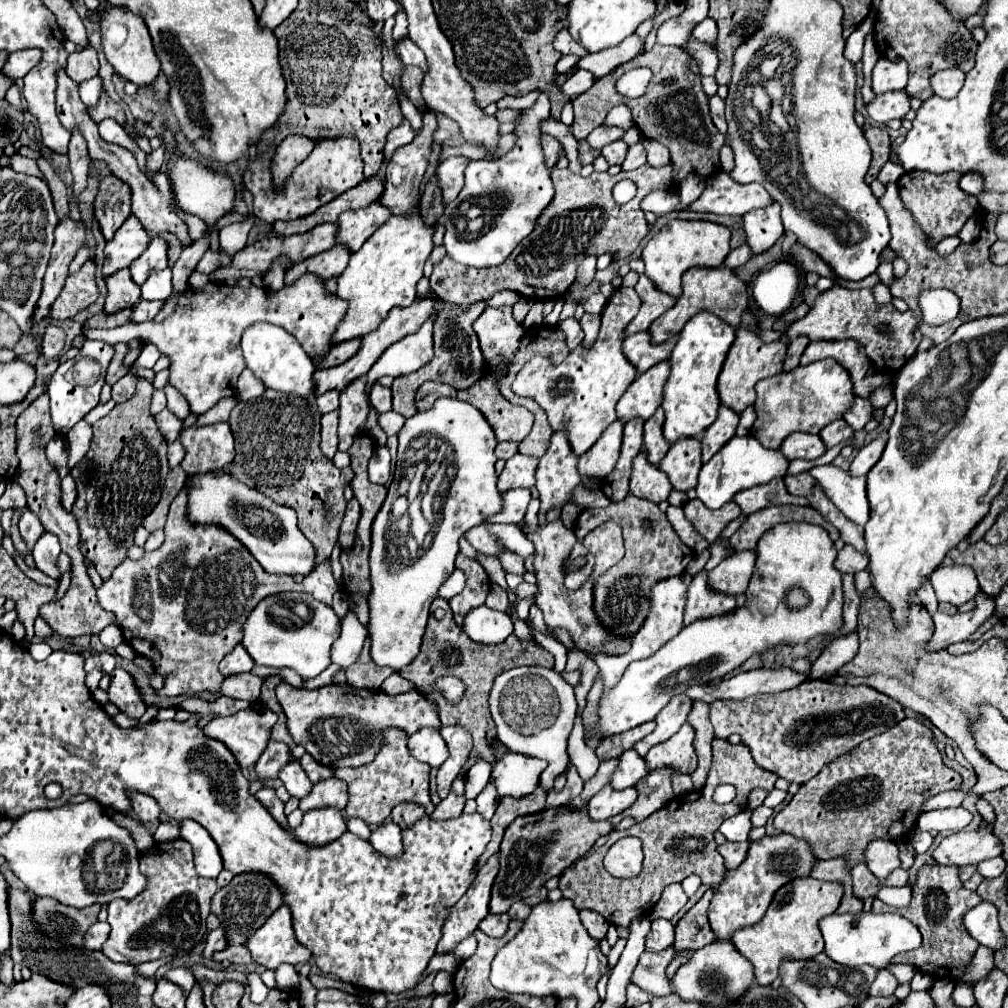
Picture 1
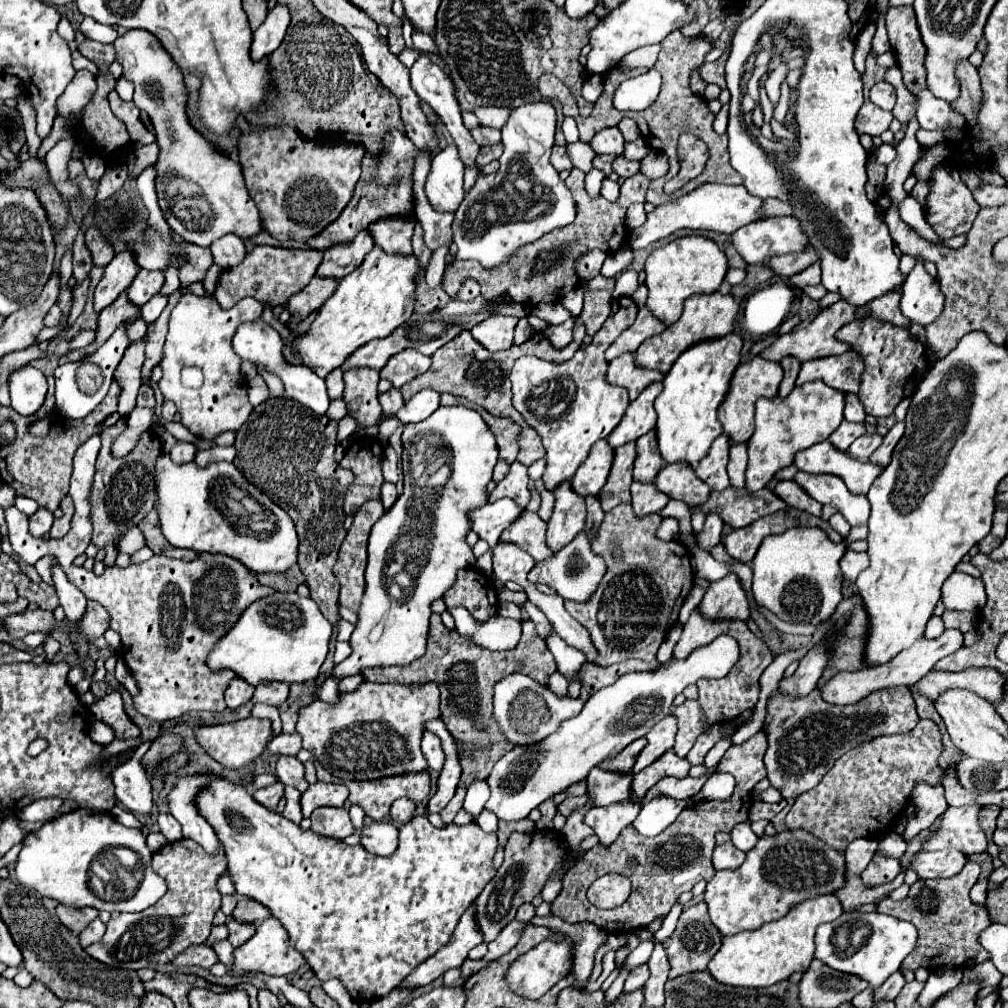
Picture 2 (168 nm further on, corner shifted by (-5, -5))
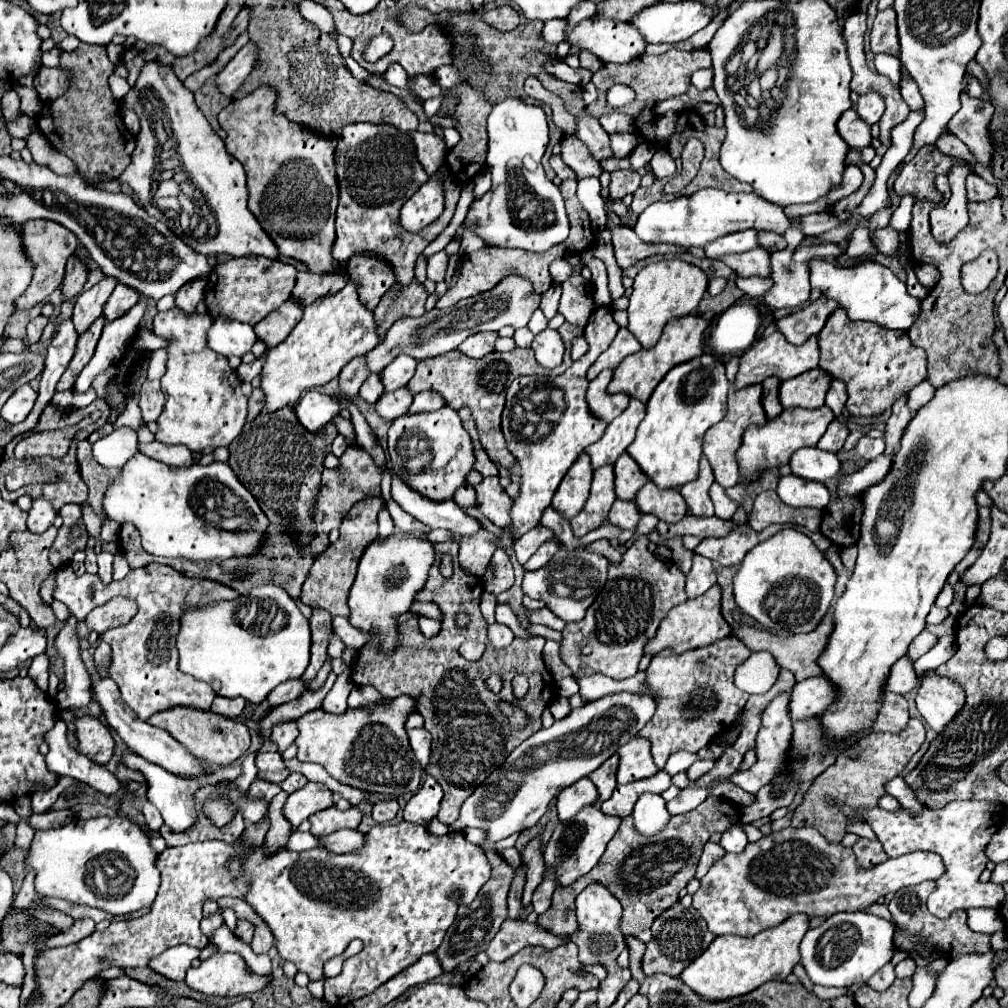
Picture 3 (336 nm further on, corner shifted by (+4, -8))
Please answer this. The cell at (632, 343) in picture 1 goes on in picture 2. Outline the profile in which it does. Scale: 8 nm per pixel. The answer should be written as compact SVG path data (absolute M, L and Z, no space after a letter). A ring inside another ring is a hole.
M621 354L609 364L607 370L607 382L625 388L629 392L629 402L633 402L649 384L661 380L663 380L661 372L637 368L633 354Z

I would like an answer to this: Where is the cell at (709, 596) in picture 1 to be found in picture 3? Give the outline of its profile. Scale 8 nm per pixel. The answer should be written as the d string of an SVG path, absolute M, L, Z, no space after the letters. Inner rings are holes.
M734 635L718 639L708 647L672 655L662 651L652 659L646 669L648 695L656 701L656 715L638 733L652 741L654 763L662 769L668 757L676 751L696 753L706 747L716 735L728 731L738 719L740 711L748 701L748 693L734 685L734 671L750 657L748 647ZM702 661L702 663L700 663Z

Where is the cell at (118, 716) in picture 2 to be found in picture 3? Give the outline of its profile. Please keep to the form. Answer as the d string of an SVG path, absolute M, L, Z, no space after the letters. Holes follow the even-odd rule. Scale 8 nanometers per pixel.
M84 715L76 719L76 735L80 743L80 753L88 759L104 765L114 755L114 739L110 729L96 717Z

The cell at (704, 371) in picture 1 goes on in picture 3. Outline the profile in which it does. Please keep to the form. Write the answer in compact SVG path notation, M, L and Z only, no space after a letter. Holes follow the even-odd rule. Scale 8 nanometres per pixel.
M712 353L672 367L654 389L646 403L646 417L628 453L658 487L674 489L696 479L698 461L702 457L702 437L708 427L716 425L726 415L728 389L730 381L726 379L726 367Z

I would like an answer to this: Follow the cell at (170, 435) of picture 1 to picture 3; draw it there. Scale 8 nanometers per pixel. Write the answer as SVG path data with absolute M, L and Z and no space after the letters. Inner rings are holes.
M146 381L142 385L142 391L140 391L140 409L142 409L142 419L146 423L150 421L156 421L162 413L162 407L164 407L164 393L160 389L160 381Z

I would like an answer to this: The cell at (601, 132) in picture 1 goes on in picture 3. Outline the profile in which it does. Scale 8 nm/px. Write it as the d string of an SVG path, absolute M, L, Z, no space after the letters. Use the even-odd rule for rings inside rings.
M582 111L578 117L578 129L576 129L576 137L588 145L588 149L592 151L592 157L596 161L608 159L612 157L612 149L610 149L610 135L606 133L606 129L598 123L598 119L592 119L592 115L588 115L586 111Z

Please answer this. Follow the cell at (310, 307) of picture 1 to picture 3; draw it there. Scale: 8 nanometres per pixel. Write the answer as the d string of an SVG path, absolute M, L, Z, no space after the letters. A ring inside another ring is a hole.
M172 307L164 313L160 311L154 317L154 327L152 327L154 333L168 341L166 373L162 377L162 391L166 395L166 405L164 405L162 415L158 417L158 431L156 431L156 439L162 443L170 443L170 445L180 443L180 445L186 445L190 451L202 451L202 449L220 447L220 445L228 447L234 441L234 437L240 435L246 423L248 401L240 391L240 379L236 371L230 369L228 359L222 355L216 355L208 347L208 327L212 327L212 323L214 319L210 315L192 313L188 317L186 311L180 311L178 307Z

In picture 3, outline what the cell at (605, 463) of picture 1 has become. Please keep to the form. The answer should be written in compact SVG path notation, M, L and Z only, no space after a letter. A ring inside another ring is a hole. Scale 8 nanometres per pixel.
M582 453L576 463L570 467L570 471L564 475L560 487L556 489L556 495L552 499L552 507L564 513L568 519L572 519L586 503L590 483L592 483L592 465L588 459L588 453Z

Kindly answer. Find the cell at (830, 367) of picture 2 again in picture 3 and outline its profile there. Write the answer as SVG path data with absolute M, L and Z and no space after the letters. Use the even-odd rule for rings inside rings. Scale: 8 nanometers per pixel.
M812 369L796 379L786 379L780 385L782 407L806 407L816 409L824 405L824 395L828 393L828 371Z

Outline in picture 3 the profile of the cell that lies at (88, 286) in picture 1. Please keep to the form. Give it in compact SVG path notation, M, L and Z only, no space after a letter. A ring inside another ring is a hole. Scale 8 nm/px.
M38 315L38 317L34 317L34 319L28 323L28 341L30 341L30 345L34 345L34 343L40 339L40 335L42 335L42 331L44 331L44 327L46 327L48 321L50 321L48 317Z

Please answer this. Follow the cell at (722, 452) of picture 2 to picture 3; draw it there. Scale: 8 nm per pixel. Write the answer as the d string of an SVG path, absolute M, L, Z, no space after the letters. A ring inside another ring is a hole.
M706 457L700 459L700 475L692 481L680 487L682 497L688 503L688 513L692 515L714 515L714 505L710 501L708 489L714 483L714 473Z

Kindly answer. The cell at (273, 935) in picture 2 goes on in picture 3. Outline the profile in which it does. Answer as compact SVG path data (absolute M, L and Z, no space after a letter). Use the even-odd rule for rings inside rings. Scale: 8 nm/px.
M216 953L202 961L198 969L190 967L186 983L206 995L248 995L262 991L270 975L258 975L246 967L238 953Z

